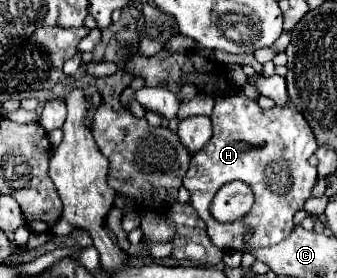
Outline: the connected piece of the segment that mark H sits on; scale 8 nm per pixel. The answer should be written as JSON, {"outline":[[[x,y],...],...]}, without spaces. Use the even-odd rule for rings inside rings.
{"outline":[[[126,43],[118,49],[118,57],[124,61],[126,71],[134,77],[142,77],[146,87],[164,87],[176,93],[178,101],[182,103],[180,87],[184,83],[194,85],[198,91],[208,93],[214,97],[214,111],[212,111],[212,127],[214,135],[198,153],[190,159],[190,169],[184,175],[184,187],[192,193],[190,205],[198,211],[198,215],[206,223],[208,237],[220,249],[240,249],[244,245],[258,249],[270,247],[280,243],[284,237],[290,235],[294,223],[292,217],[300,211],[306,199],[312,193],[312,187],[318,181],[316,167],[308,163],[308,159],[318,149],[314,133],[300,111],[294,107],[272,107],[268,111],[260,109],[258,101],[248,99],[240,87],[236,87],[228,71],[222,63],[210,61],[202,57],[198,51],[190,49],[184,53],[170,53],[162,49],[152,57],[144,57],[134,49],[132,43]],[[234,179],[242,179],[252,185],[256,203],[252,211],[234,221],[234,223],[218,223],[210,213],[210,203],[216,191]],[[246,231],[252,231],[250,241],[244,241]]]}

